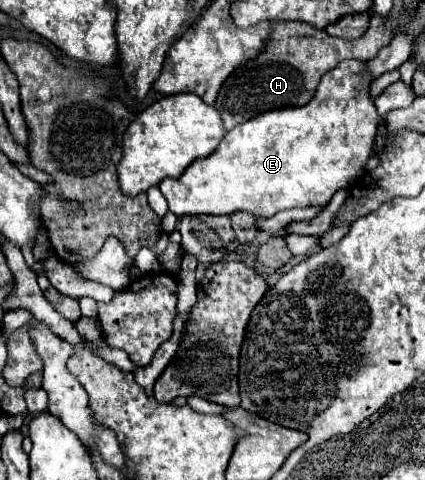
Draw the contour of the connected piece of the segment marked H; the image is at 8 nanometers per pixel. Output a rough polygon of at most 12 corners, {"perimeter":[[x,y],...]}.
{"perimeter":[[373,20],[357,40],[273,22],[215,106],[225,128],[307,104],[323,74],[393,40]]}

